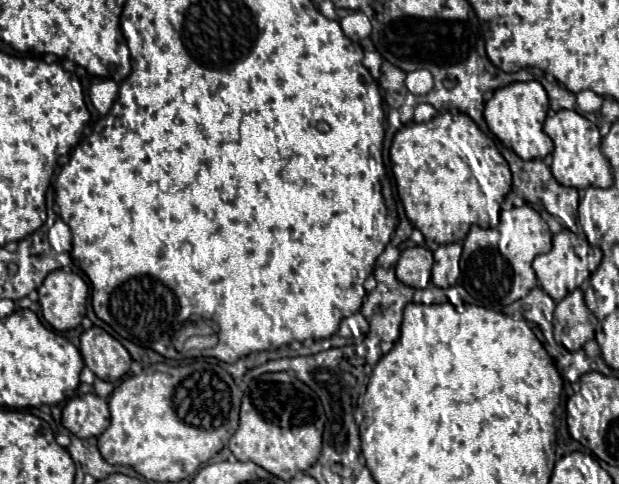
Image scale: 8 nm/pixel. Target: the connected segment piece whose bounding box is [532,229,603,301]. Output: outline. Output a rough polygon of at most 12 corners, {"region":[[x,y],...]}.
{"region":[[568,229],[532,263],[560,301],[596,271],[602,251]]}

